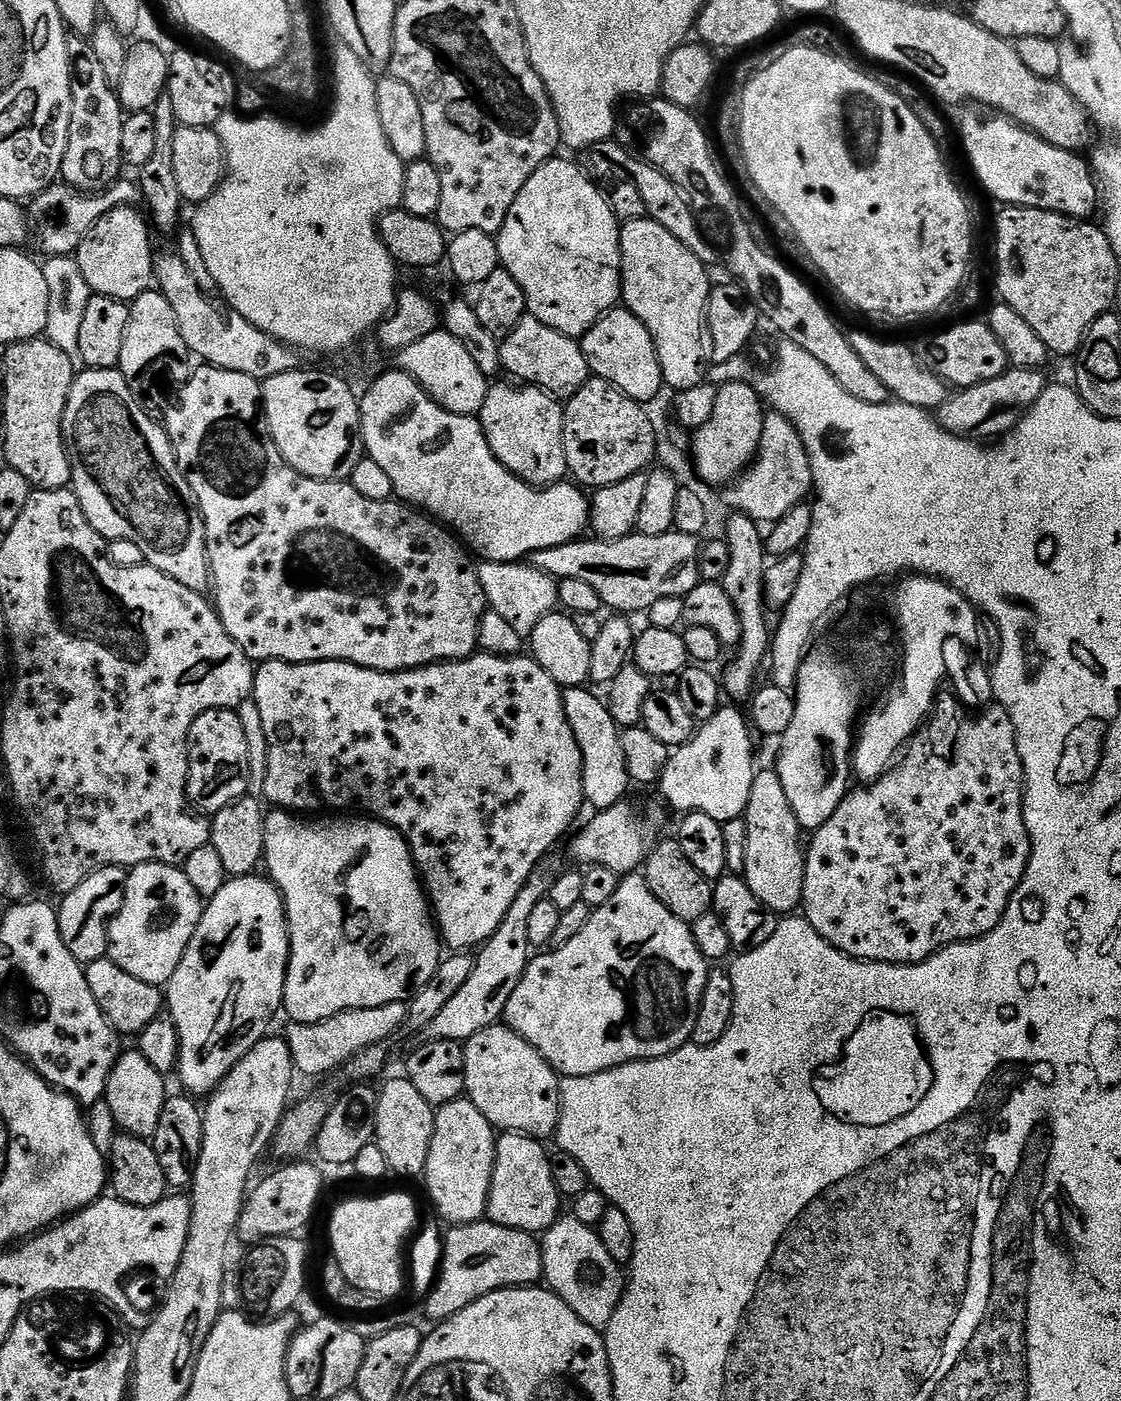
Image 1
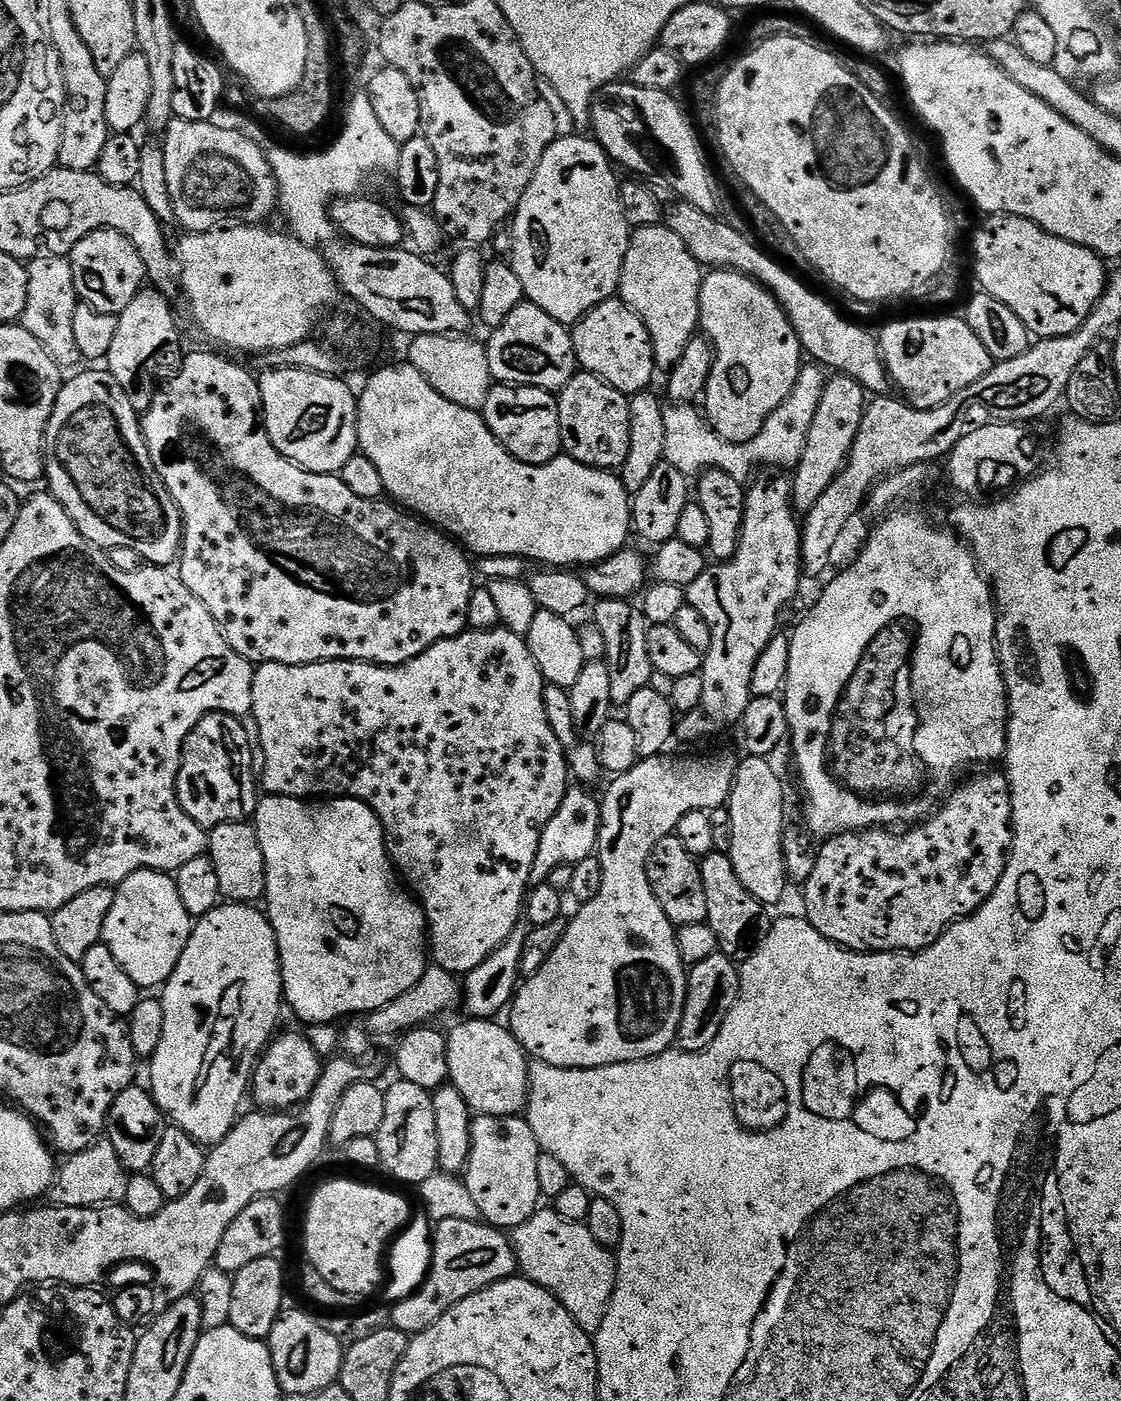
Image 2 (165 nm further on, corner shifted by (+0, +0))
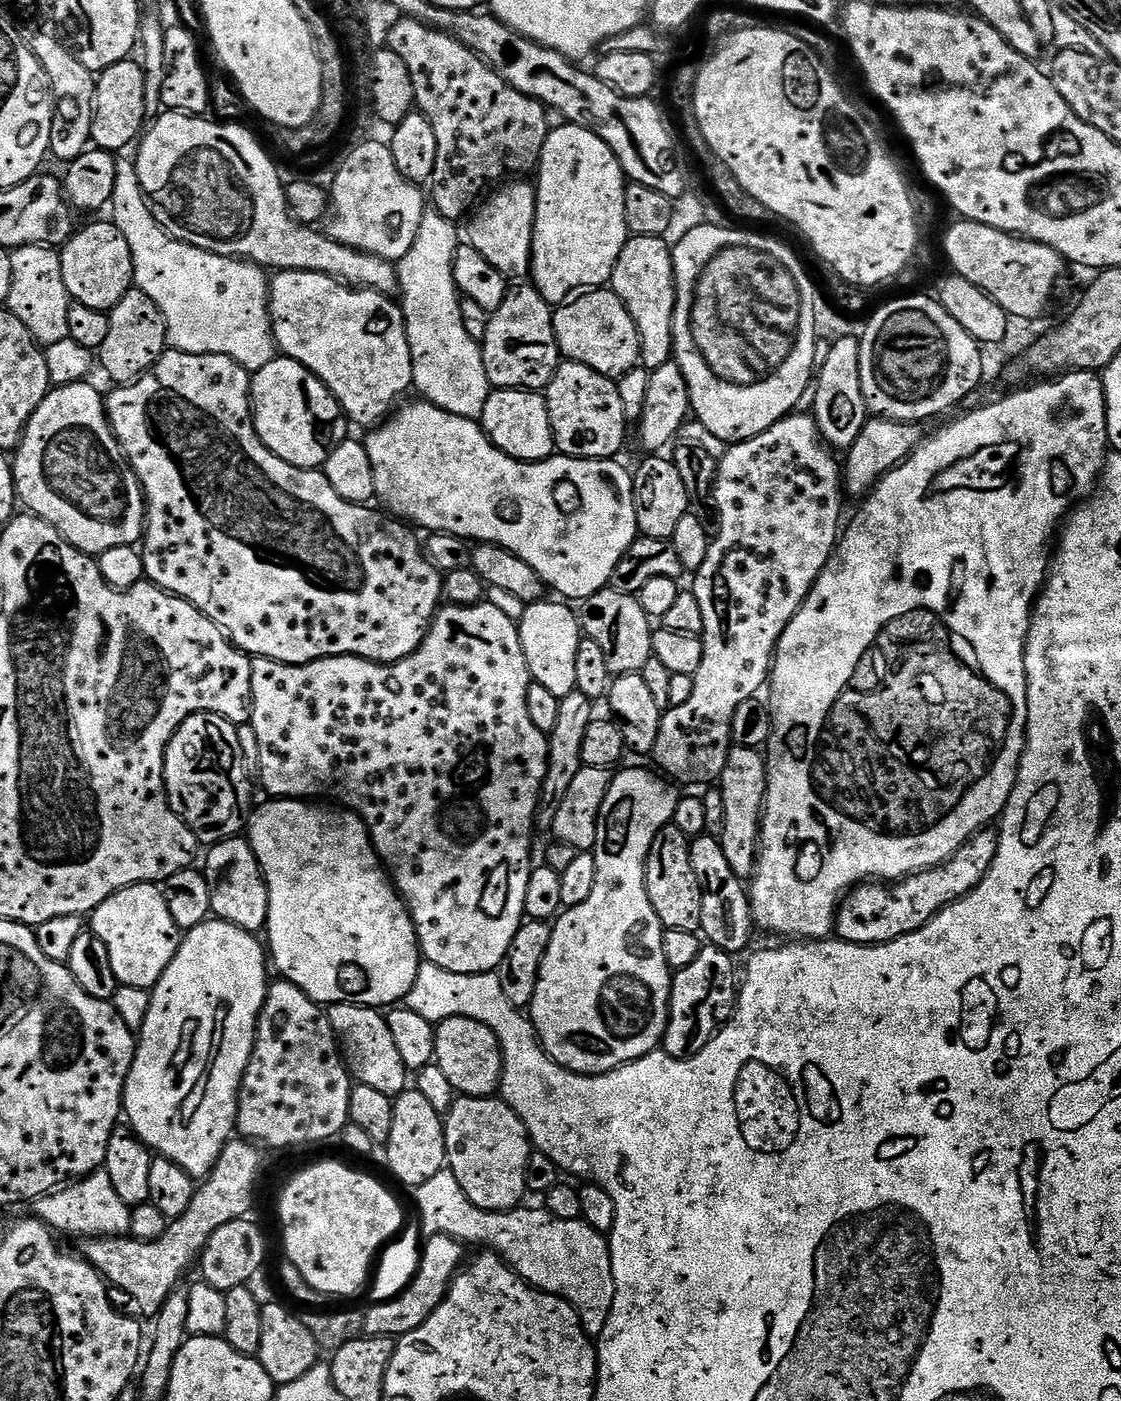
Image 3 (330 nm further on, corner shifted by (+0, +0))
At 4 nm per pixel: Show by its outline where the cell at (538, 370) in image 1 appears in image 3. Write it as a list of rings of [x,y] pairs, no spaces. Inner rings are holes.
[[[535,286],[527,287],[513,287],[502,306],[488,318],[482,347],[488,382],[496,390],[519,388],[526,392],[540,392],[547,389],[562,363],[554,334],[553,305],[542,298]]]

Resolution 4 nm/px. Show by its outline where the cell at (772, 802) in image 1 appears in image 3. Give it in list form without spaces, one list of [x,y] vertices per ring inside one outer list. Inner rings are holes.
[[[733,747],[724,767],[724,772],[720,775],[718,787],[722,794],[722,802],[726,806],[726,822],[722,834],[718,838],[722,850],[726,850],[726,862],[730,862],[730,870],[734,870],[734,874],[738,874],[742,878],[751,877],[752,873],[756,871],[756,858],[760,843],[760,822],[764,807],[764,795],[768,789],[768,766],[765,757],[754,748]]]

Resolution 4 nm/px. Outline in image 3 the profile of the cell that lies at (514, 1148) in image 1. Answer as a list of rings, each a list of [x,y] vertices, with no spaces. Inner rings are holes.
[[[460,1096],[443,1117],[447,1171],[458,1178],[466,1198],[482,1210],[510,1212],[526,1196],[526,1162],[534,1145],[522,1118],[503,1099],[490,1096]]]

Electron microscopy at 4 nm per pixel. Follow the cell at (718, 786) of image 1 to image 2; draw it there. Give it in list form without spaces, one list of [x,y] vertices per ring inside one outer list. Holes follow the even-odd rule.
[[[661,754],[637,760],[631,770],[619,773],[613,779],[616,781],[609,786],[608,793],[602,796],[600,800],[600,833],[596,843],[596,852],[602,866],[602,890],[598,890],[595,898],[579,909],[581,912],[576,917],[571,917],[568,920],[568,928],[564,931],[562,942],[558,942],[554,954],[550,954],[546,966],[542,966],[542,970],[538,970],[533,976],[527,977],[517,987],[516,994],[512,998],[510,1031],[533,1061],[549,1064],[552,1068],[601,1068],[611,1064],[625,1064],[631,1060],[648,1060],[652,1056],[660,1055],[661,1052],[669,1051],[676,1044],[676,1031],[684,1013],[684,999],[688,993],[688,972],[678,954],[676,928],[666,918],[662,906],[658,906],[658,898],[654,898],[654,890],[650,890],[646,866],[650,858],[650,850],[654,850],[654,846],[658,846],[658,842],[662,842],[662,838],[675,833],[682,814],[723,808],[727,805],[728,797],[732,794],[732,783],[736,781],[738,760],[737,757],[732,756],[684,756],[679,760],[676,756],[668,755]]]

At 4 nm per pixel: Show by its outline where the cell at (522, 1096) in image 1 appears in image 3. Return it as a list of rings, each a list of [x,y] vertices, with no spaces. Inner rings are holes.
[[[455,1016],[435,1025],[436,1058],[434,1063],[446,1074],[450,1086],[460,1096],[495,1097],[504,1073],[504,1055],[495,1034],[482,1022]]]

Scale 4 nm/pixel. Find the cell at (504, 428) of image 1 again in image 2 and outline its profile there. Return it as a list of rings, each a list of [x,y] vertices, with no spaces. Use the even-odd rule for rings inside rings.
[[[497,383],[488,393],[482,415],[488,429],[515,460],[527,464],[549,464],[561,455],[560,406],[557,397],[545,388]]]

